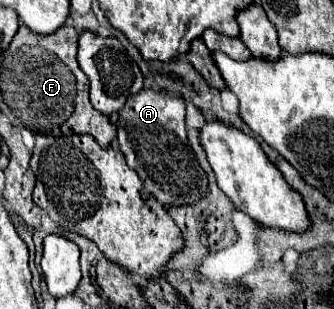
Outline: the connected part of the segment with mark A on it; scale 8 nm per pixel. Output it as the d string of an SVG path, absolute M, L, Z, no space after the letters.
M141 90L117 114L117 142L129 168L143 180L145 200L155 198L163 208L193 206L209 194L207 174L199 166L185 132L185 100L161 90Z

